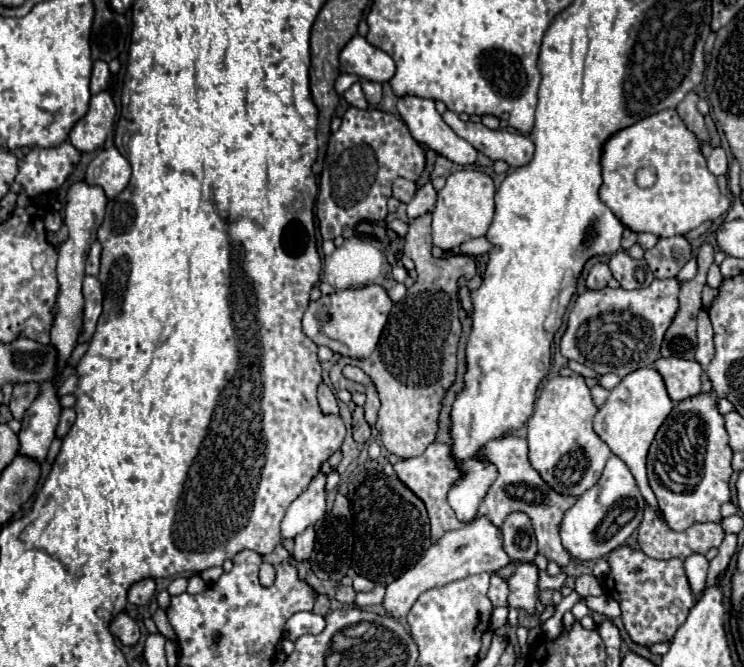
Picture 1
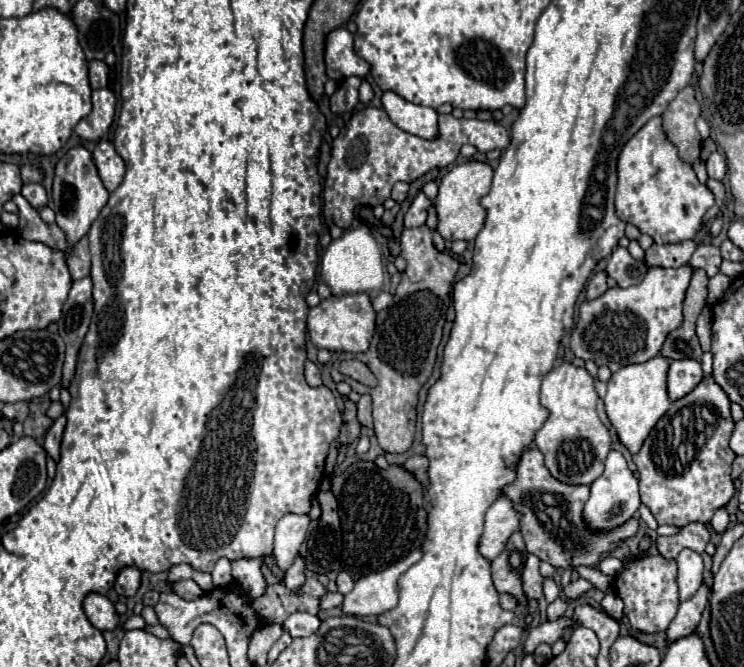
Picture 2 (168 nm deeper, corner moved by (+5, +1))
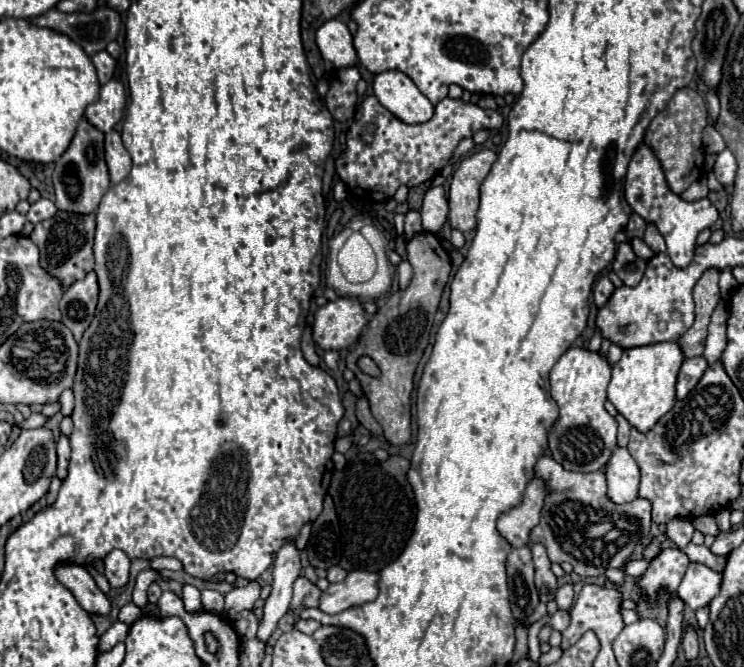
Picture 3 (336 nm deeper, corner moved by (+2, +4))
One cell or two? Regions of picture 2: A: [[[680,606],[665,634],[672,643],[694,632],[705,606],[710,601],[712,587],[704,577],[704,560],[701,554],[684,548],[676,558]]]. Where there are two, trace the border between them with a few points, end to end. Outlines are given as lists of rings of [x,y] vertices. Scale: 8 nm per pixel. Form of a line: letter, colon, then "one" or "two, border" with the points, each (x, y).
A: two, border (705, 580), (691, 597), (680, 601)

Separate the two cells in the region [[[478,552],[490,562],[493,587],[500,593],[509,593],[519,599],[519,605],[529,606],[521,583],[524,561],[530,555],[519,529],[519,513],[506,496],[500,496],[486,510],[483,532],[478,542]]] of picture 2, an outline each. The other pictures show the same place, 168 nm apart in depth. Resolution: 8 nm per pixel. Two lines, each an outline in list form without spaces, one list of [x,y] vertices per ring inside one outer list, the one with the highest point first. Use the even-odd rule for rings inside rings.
[[[500,496],[486,510],[478,552],[488,560],[498,559],[511,534],[519,529],[519,513],[506,496]]]
[[[520,529],[511,534],[505,549],[501,551],[498,559],[490,563],[493,587],[500,593],[509,593],[519,599],[519,605],[529,606],[524,595],[521,583],[521,571],[524,561],[530,555]]]

